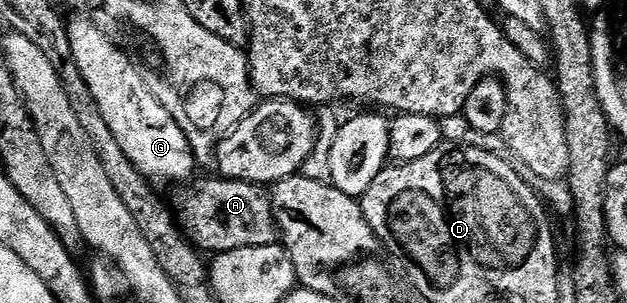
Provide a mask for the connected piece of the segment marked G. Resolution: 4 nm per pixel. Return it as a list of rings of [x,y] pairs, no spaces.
[[[91,19],[70,20],[67,32],[73,59],[77,61],[77,67],[81,69],[97,107],[101,109],[101,117],[105,117],[105,123],[109,125],[113,137],[117,137],[117,145],[121,145],[125,157],[129,157],[139,172],[152,181],[164,179],[174,184],[190,180],[197,171],[190,143],[162,98],[157,93],[155,96],[146,77],[135,68],[134,61]]]

